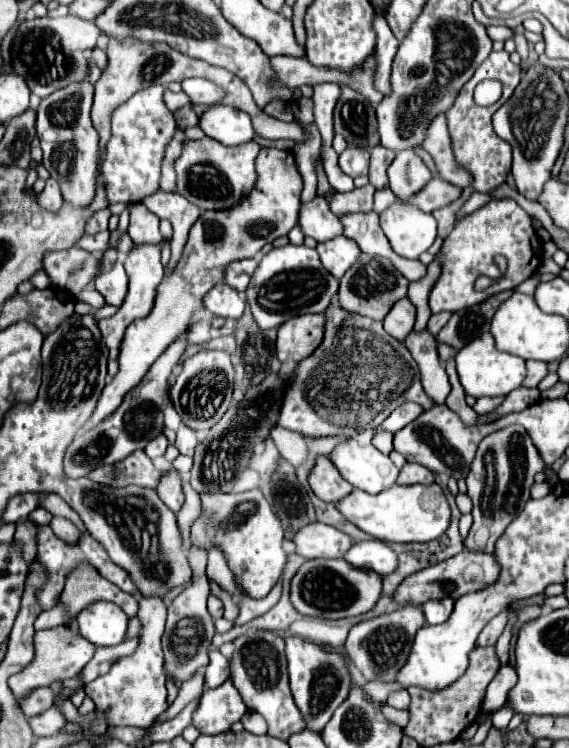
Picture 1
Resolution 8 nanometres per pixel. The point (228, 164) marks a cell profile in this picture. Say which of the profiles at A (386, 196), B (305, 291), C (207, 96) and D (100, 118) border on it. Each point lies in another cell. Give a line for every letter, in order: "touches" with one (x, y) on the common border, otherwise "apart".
A: apart
B: apart
C: apart
D: apart

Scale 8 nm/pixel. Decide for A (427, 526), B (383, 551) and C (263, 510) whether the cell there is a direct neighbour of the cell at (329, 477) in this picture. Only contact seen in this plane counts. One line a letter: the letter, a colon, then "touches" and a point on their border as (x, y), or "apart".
A: touches (345, 496)
B: apart
C: apart

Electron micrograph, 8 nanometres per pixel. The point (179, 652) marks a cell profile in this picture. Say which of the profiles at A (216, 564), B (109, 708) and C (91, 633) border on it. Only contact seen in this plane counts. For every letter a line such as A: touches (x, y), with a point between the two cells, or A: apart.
A: touches (206, 566)
B: touches (160, 642)
C: apart

